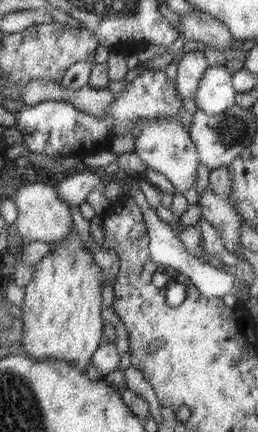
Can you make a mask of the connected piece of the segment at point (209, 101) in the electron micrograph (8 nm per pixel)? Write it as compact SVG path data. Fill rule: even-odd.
M209 66L205 69L200 83L198 83L197 93L194 99L194 108L202 109L206 114L218 115L218 113L225 113L230 107L235 105L236 90L232 87L232 74L230 74L226 67L223 66Z

